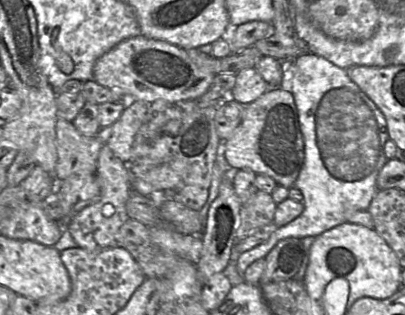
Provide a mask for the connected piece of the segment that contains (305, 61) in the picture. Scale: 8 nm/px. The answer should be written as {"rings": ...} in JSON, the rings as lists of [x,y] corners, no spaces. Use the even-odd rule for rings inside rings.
{"rings":[[[309,52],[302,54],[295,59],[290,92],[295,101],[304,140],[304,163],[293,186],[303,195],[304,210],[296,219],[278,228],[268,241],[241,253],[236,259],[237,268],[241,273],[253,262],[265,259],[281,240],[317,237],[346,223],[355,211],[367,210],[378,191],[377,176],[388,160],[384,155],[384,144],[389,139],[385,117],[375,103],[348,77],[346,70],[321,56]]]}

